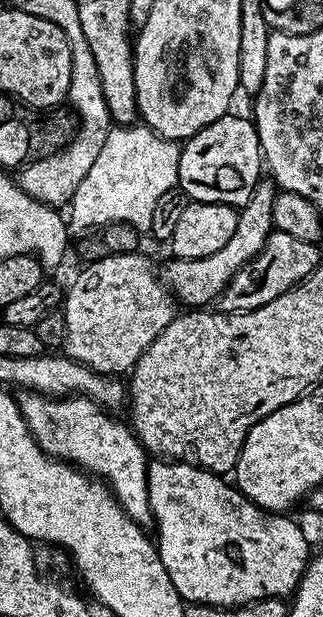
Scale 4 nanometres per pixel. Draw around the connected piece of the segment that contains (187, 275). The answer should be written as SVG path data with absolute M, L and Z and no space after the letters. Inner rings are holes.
M268 178L261 179L256 185L254 194L250 194L250 202L246 202L244 207L238 212L238 226L234 226L234 238L222 246L222 250L216 251L215 254L206 254L206 258L190 258L189 260L169 259L169 264L162 271L162 283L173 297L181 305L187 306L192 310L200 310L211 302L219 301L224 292L224 287L246 266L246 262L253 260L266 246L268 236L273 232L272 211L274 210L274 200L277 189L273 181ZM181 300L181 301L180 301Z

